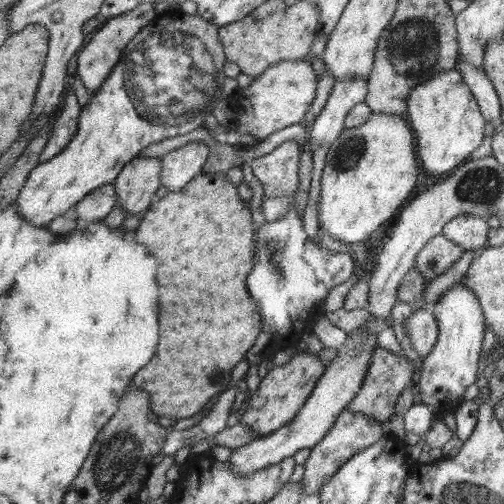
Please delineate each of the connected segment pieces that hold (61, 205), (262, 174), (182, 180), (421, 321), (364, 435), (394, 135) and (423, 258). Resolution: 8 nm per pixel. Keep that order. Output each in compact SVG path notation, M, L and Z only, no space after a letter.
M118 61L112 68L110 78L104 80L104 85L91 96L87 105L81 108L79 114L78 130L74 138L61 150L56 156L49 158L46 162L40 162L31 170L27 181L19 192L18 198L14 204L20 218L24 218L28 224L38 228L46 226L62 216L70 208L75 208L77 202L82 200L91 190L95 188L113 184L115 178L120 174L122 167L128 164L133 158L139 156L140 152L149 144L160 142L165 138L188 134L195 128L202 126L203 122L190 122L188 126L164 126L163 124L154 124L141 116L141 109L128 98L128 92L124 90L124 78L126 74L122 71L122 64Z
M294 139L281 143L269 154L250 162L254 176L267 189L269 196L292 197L298 190L300 145Z
M194 141L164 155L161 158L161 183L170 191L182 189L191 178L201 174L210 154L208 150L202 141Z
M427 307L414 310L406 321L407 326L404 326L404 330L406 330L414 350L421 357L418 359L418 365L424 357L428 356L432 347L436 344L438 336L437 320L431 313L431 309Z
M344 409L324 439L311 449L312 452L304 464L306 471L301 482L304 494L306 496L320 496L320 490L326 486L328 478L338 474L340 466L344 466L350 458L360 453L360 450L366 450L381 437L382 424L372 422L372 419L366 418L366 414L356 414L350 409Z
M372 111L362 125L344 128L329 146L321 178L318 202L319 228L344 244L367 242L370 234L381 224L396 216L399 206L408 198L418 180L416 165L416 140L408 120L400 115Z
M443 234L436 235L417 252L415 269L421 272L425 282L448 270L465 250L454 241L448 240Z

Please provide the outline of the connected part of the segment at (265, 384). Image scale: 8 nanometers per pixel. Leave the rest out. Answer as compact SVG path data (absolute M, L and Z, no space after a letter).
M299 351L282 366L274 366L270 372L262 374L261 382L255 393L248 395L246 413L239 420L246 428L256 432L258 437L267 436L292 422L298 411L304 406L310 393L314 390L318 379L324 374L325 366L318 354Z

